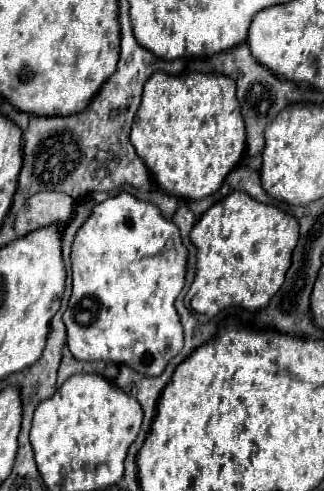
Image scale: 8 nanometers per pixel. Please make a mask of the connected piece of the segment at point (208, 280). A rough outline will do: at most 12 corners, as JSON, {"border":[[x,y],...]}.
{"border":[[229,193],[189,233],[185,307],[265,309],[299,225]]}

